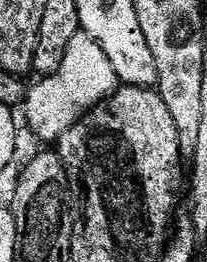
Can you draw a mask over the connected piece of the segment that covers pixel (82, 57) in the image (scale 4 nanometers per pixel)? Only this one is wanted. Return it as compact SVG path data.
M81 30L76 34L76 38L72 38L68 50L64 50L64 62L60 62L60 70L43 75L39 80L42 80L39 84L31 83L26 93L24 124L30 127L42 142L47 142L47 140L57 142L64 130L71 128L79 116L109 100L110 95L120 86L116 70L112 70L112 62L108 62L108 54L104 54L104 50L100 50L100 42L96 42L88 33Z

